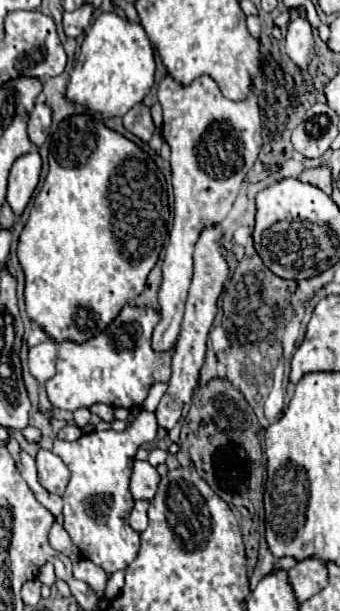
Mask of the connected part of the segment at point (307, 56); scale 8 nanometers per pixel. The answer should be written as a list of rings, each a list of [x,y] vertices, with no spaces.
[[[298,16],[292,18],[288,24],[288,34],[286,34],[286,52],[290,60],[300,68],[306,70],[308,62],[314,56],[314,38],[312,38],[312,26],[306,18]]]

